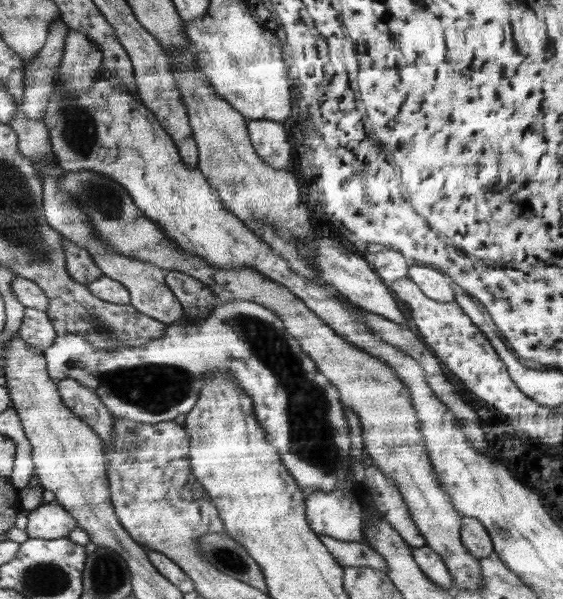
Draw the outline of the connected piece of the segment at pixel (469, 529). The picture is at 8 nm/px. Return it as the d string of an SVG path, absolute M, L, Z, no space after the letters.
M462 516L460 538L469 553L479 560L494 552L490 535L481 521L475 517Z

